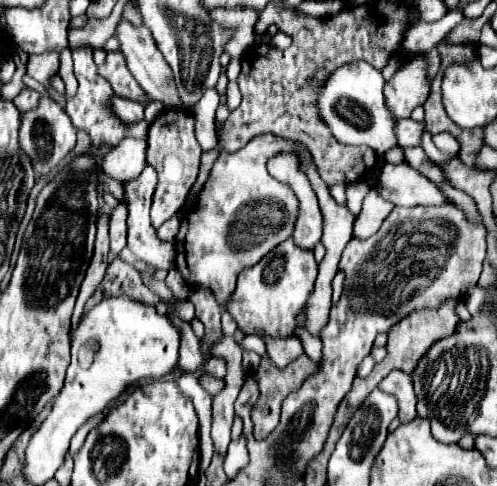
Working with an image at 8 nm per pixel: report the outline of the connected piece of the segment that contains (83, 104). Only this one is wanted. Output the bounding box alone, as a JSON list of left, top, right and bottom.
[66,48,149,144]

